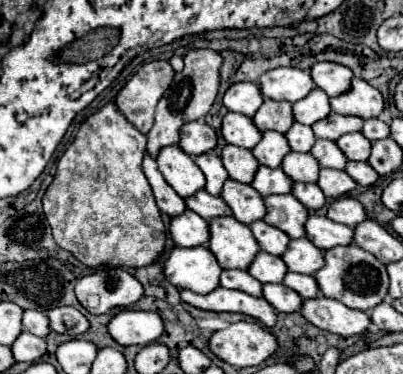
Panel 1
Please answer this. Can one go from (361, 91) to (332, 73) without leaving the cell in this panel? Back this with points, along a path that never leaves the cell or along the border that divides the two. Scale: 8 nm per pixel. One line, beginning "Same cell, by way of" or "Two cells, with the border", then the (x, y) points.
Two cells, with the border (331, 98), (338, 97), (338, 95), (342, 95), (342, 93), (347, 93), (348, 91), (350, 91), (351, 82), (355, 76)

